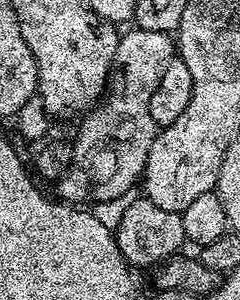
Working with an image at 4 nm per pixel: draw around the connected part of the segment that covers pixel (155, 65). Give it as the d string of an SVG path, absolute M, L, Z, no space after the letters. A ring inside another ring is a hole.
M134 26L133 31L129 31L120 36L117 41L117 52L113 58L113 66L117 68L112 72L107 94L104 96L103 102L94 107L92 111L88 112L80 120L81 128L77 131L77 139L72 140L73 145L73 164L71 169L67 171L63 178L56 180L55 187L57 187L57 192L55 192L56 198L58 200L64 201L66 203L71 203L74 205L96 205L102 203L103 201L109 201L111 199L119 199L128 196L128 191L132 189L133 186L138 186L139 180L145 174L145 166L147 165L147 153L151 153L151 145L155 141L157 132L159 130L157 123L151 117L151 95L155 93L155 88L159 86L159 77L163 77L163 69L167 69L167 65L175 57L175 39L170 32L167 31L148 31L142 27Z

